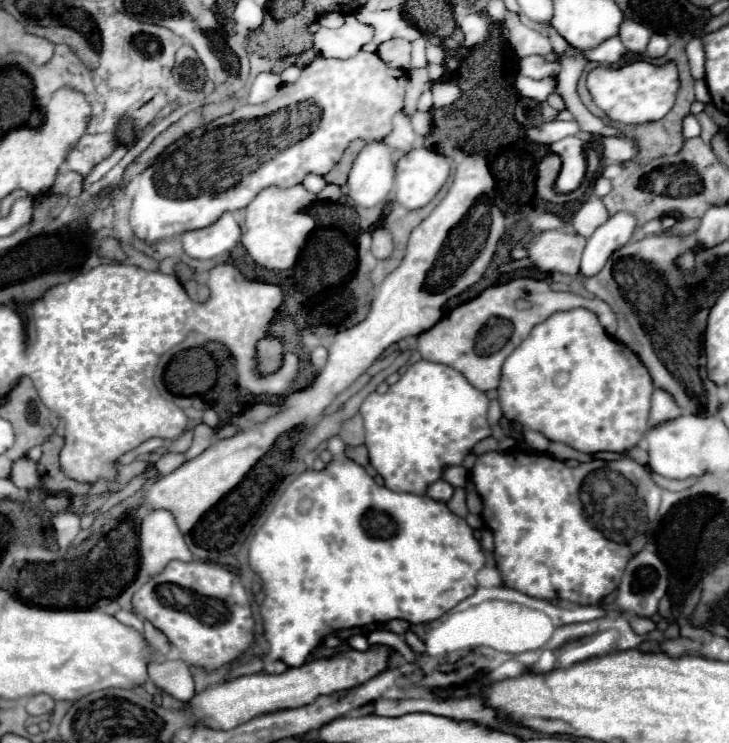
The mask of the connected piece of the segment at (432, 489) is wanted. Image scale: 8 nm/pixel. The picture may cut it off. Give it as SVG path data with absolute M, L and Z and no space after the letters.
M439 479L427 487L427 497L437 499L441 503L447 503L451 499L451 495L453 495L453 487L443 479Z

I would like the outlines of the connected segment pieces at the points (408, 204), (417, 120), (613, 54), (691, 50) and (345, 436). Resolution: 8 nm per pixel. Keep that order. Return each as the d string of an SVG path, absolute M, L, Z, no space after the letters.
M425 147L411 149L397 161L395 195L405 209L427 205L449 177L449 159Z
M415 113L411 117L411 125L413 125L415 133L427 135L429 129L431 129L431 113Z
M619 37L607 39L605 43L601 43L597 47L591 47L591 49L581 49L581 55L585 55L585 59L597 61L597 63L605 63L605 65L617 63L625 53L627 53L627 49L619 41Z
M691 39L687 43L687 59L693 79L705 79L705 51L699 39Z
M355 415L353 419L345 421L341 427L339 437L347 443L347 445L361 445L363 443L363 421L359 415Z

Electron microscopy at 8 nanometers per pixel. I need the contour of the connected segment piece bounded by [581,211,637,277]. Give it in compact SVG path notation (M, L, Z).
M619 211L611 215L607 223L603 223L587 239L587 247L581 259L581 275L583 277L597 275L605 265L605 261L609 259L609 255L633 239L635 227L637 227L637 219L631 213Z

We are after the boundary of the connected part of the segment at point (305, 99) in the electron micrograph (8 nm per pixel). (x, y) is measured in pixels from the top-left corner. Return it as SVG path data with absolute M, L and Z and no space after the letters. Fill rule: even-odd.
M359 51L357 57L345 61L321 57L313 59L305 67L305 81L301 79L299 83L289 83L283 89L283 95L273 97L273 101L269 103L243 105L241 109L237 109L237 115L231 113L231 117L221 117L221 125L225 127L203 125L189 135L183 135L181 139L171 143L153 165L139 173L131 207L133 233L145 243L175 237L185 231L215 223L225 211L247 207L265 187L291 187L301 183L307 173L329 173L353 139L383 139L391 133L391 119L403 107L405 83L405 71L387 67L377 57L377 53Z

